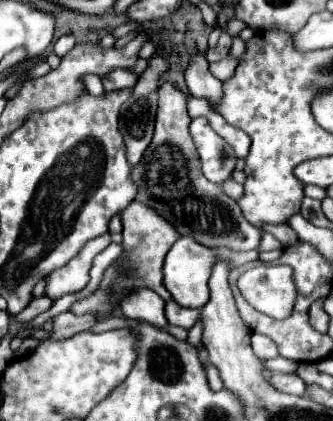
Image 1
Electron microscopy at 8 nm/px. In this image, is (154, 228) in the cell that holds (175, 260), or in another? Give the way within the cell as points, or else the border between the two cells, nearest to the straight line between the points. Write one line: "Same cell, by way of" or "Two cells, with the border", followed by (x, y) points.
Two cells, with the border (171, 300), (171, 293), (166, 289), (163, 282), (163, 266), (168, 251), (170, 251), (172, 245), (181, 236)

